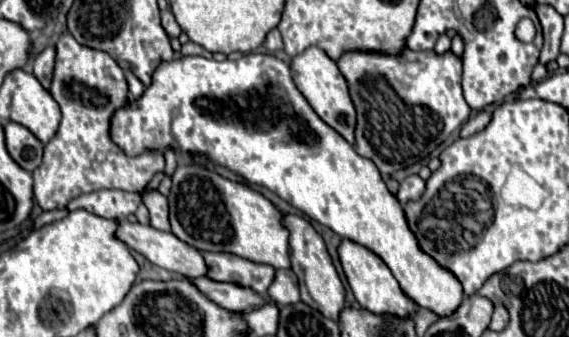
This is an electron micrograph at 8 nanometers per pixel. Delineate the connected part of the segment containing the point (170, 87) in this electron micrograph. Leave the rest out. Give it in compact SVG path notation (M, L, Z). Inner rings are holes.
M249 52L239 60L223 60L223 62L217 62L213 58L209 60L203 56L185 56L181 60L163 62L153 74L153 84L145 90L141 100L139 102L131 100L129 108L115 112L111 120L111 138L129 156L137 156L143 150L163 152L165 148L173 148L177 154L183 156L187 152L207 154L211 162L239 174L249 184L263 186L275 192L279 198L299 208L309 218L317 220L323 226L329 226L339 236L345 236L375 252L389 266L401 290L415 304L435 312L439 318L457 312L461 300L465 298L457 276L453 276L453 272L449 272L447 268L441 268L441 264L437 264L437 260L433 260L429 254L421 252L417 238L407 226L403 206L387 190L381 174L377 172L377 166L371 160L359 156L343 136L339 136L335 130L329 130L329 126L321 124L319 116L313 112L309 102L293 84L291 66L273 54ZM255 88L263 88L263 92L269 94L269 102L271 100L281 102L281 112L285 112L285 118L281 118L277 126L261 126L261 128L251 126L245 124L243 120L237 120L231 114L231 108L227 106L229 98L239 94L249 94ZM217 102L223 102L225 106L217 110Z

